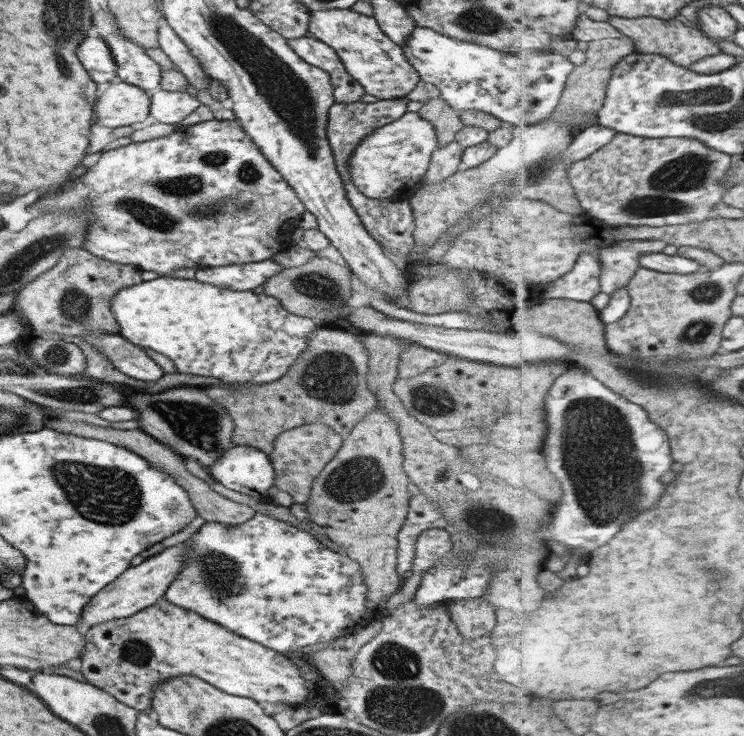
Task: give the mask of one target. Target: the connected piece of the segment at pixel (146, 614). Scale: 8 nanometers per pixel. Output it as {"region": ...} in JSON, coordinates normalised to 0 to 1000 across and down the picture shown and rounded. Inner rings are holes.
{"region":[[[222,813],[212,814],[204,823],[200,823],[194,829],[188,829],[188,832],[184,832],[172,840],[161,840],[159,842],[147,842],[145,845],[138,845],[137,848],[128,848],[126,851],[121,852],[116,860],[114,867],[116,875],[112,880],[114,885],[112,886],[110,894],[108,894],[110,905],[106,912],[112,916],[113,921],[116,921],[117,928],[141,938],[156,951],[160,951],[161,954],[181,962],[187,967],[191,967],[203,959],[206,935],[212,928],[227,924],[227,921],[241,920],[245,917],[265,918],[266,921],[281,927],[285,932],[293,935],[293,938],[298,938],[298,940],[306,943],[313,943],[315,946],[337,948],[345,955],[349,955],[352,951],[355,951],[355,955],[366,955],[371,957],[372,959],[382,957],[403,957],[403,954],[409,954],[409,951],[414,948],[414,943],[417,943],[417,940],[421,940],[427,933],[427,929],[422,929],[407,917],[405,908],[395,898],[391,898],[380,889],[358,880],[358,878],[352,878],[347,875],[347,872],[336,871],[329,865],[320,865],[320,861],[309,859],[305,853],[301,853],[289,845],[282,845],[276,840],[272,840],[272,837],[267,834],[258,832],[257,829],[250,829],[243,823],[237,823]]]}

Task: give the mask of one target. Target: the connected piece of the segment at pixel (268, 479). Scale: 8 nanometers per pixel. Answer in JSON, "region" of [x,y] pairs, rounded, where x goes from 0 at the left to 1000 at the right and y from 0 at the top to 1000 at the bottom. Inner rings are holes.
{"region":[[[315,605],[277,637],[306,666],[339,674],[349,683],[368,685],[358,667],[368,660],[371,644],[362,618],[355,613]]]}

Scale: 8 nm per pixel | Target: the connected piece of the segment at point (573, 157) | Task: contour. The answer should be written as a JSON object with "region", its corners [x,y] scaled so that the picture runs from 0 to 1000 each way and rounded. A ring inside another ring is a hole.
{"region":[[[812,170],[790,171],[782,178],[776,178],[772,193],[759,207],[763,221],[777,221],[793,215],[798,208],[805,207],[816,196],[820,196],[828,185],[829,177]]]}

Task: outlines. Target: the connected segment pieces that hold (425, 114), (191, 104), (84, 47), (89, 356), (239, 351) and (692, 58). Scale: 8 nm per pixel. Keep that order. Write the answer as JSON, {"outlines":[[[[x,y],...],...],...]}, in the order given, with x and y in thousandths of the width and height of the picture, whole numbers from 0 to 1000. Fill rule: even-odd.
{"outlines":[[[[593,132],[578,133],[560,152],[569,162],[577,163],[583,170],[591,200],[610,192],[613,181],[624,173],[617,152],[605,145]]],[[[215,122],[202,133],[204,158],[218,168],[245,168],[257,152],[261,152],[270,140],[251,125],[226,125]]],[[[117,50],[102,68],[102,73],[121,106],[130,114],[151,109],[159,95],[148,65],[140,54]]],[[[101,458],[98,462],[112,476],[116,485],[116,500],[109,505],[110,511],[125,514],[134,519],[171,522],[179,527],[196,529],[204,520],[194,516],[183,516],[164,508],[136,478],[128,476],[122,467],[118,467],[108,458]]],[[[222,375],[191,382],[185,386],[159,394],[153,405],[151,405],[149,423],[157,435],[161,455],[183,470],[202,473],[202,476],[210,476],[210,478],[226,484],[226,486],[237,495],[238,505],[263,508],[266,511],[286,511],[298,519],[323,523],[347,524],[366,519],[367,516],[374,516],[380,508],[384,508],[390,496],[394,496],[394,492],[411,476],[415,454],[429,446],[425,436],[418,432],[409,432],[406,428],[391,425],[379,417],[374,406],[363,401],[355,398],[344,399],[339,394],[331,394],[331,397],[312,397],[312,394],[298,394],[298,391],[293,391],[293,389],[285,389],[285,386],[263,383],[261,379],[247,380],[247,378]]],[[[833,22],[819,23],[817,30],[828,35],[836,43],[853,56],[856,69],[864,73],[887,73],[898,77],[914,90],[933,90],[935,84],[944,84],[946,79],[970,73],[970,65],[960,57],[941,38],[923,35],[918,24],[888,26],[884,23],[836,24]]]]}

